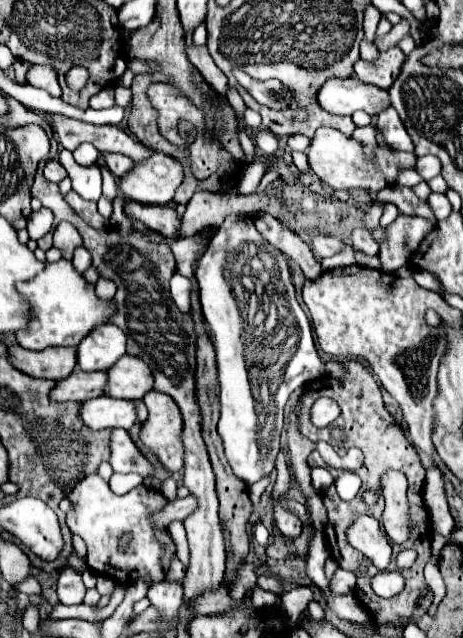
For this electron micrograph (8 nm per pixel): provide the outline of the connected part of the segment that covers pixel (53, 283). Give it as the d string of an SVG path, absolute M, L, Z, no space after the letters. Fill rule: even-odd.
M66 259L46 263L36 277L16 283L16 291L30 305L28 327L16 331L16 341L24 349L40 351L54 345L76 347L76 343L80 343L80 339L84 339L92 327L106 323L108 315L112 313L112 301L100 301L94 293L94 287L88 285Z

